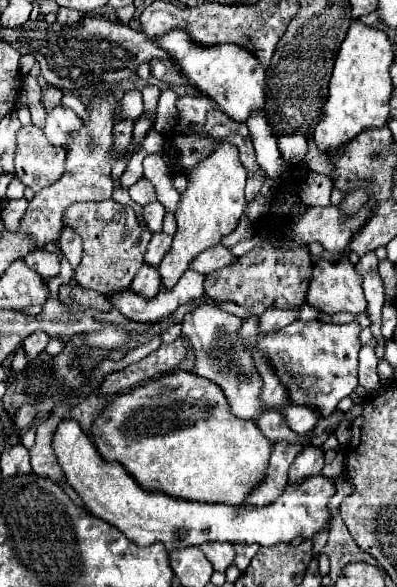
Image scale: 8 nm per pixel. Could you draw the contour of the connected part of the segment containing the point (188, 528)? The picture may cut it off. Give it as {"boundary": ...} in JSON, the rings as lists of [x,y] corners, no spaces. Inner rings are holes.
{"boundary":[[[73,418],[61,420],[57,424],[51,446],[59,460],[59,466],[65,472],[65,480],[83,500],[83,506],[93,516],[115,524],[137,546],[151,546],[155,542],[161,542],[167,552],[187,546],[199,546],[205,542],[275,546],[281,542],[291,542],[297,536],[311,538],[331,518],[327,504],[335,492],[335,486],[329,478],[323,476],[305,478],[295,484],[289,482],[283,494],[267,506],[189,502],[173,498],[159,490],[145,490],[119,462],[103,460],[95,444],[87,438],[87,434]]]}

